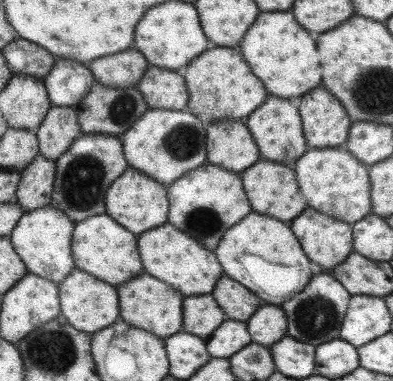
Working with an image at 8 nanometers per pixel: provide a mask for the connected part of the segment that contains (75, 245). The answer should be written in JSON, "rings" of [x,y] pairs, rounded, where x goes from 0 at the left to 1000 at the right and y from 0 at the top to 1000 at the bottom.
{"rings":[[[270,559],[188,585],[181,619],[181,667],[191,703],[285,751],[310,745],[364,717],[346,643],[349,619],[285,577]]]}

